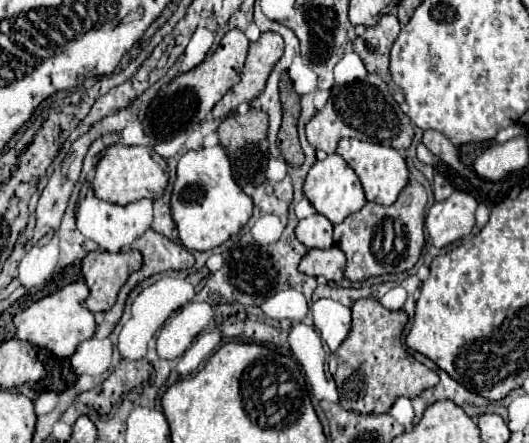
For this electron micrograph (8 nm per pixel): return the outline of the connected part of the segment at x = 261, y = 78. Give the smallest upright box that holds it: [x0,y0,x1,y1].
[213,32,283,118]

